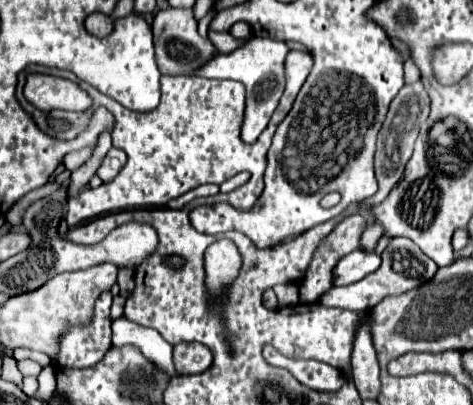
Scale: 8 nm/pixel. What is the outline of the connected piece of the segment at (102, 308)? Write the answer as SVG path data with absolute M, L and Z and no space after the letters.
M103 292L95 304L93 322L89 326L71 328L61 338L61 348L53 364L87 368L97 364L111 348L111 292Z

